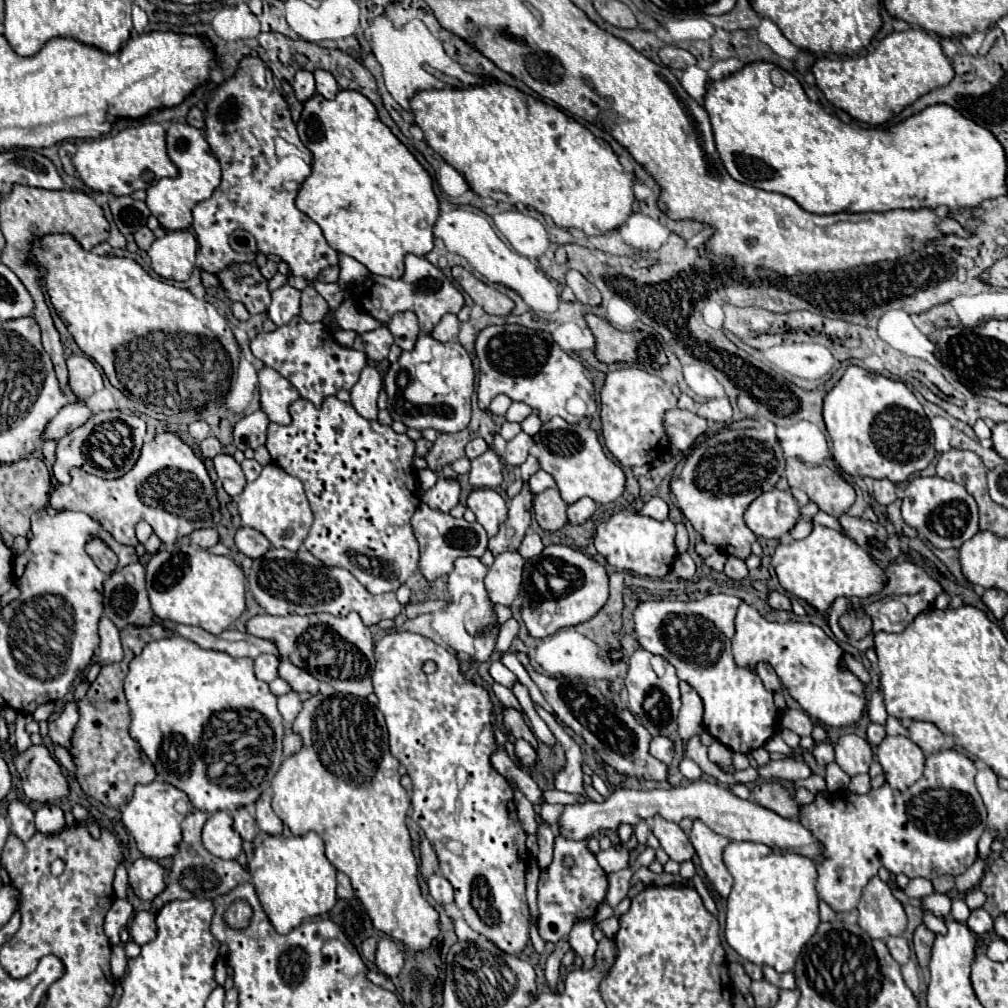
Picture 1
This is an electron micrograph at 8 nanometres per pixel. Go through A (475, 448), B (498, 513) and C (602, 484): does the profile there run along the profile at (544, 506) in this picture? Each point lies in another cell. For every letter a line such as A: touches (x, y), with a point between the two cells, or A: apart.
A: apart
B: apart
C: touches (561, 497)

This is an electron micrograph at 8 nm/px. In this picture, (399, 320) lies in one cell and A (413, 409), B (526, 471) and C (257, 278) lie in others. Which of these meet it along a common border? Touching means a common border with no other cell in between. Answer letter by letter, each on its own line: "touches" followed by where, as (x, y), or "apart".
A: touches (415, 344)
B: apart
C: apart

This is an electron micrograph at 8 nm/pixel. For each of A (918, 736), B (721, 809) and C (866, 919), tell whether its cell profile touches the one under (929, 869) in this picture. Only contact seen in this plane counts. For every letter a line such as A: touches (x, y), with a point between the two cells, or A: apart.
A: touches (935, 752)
B: touches (815, 838)
C: touches (862, 890)

